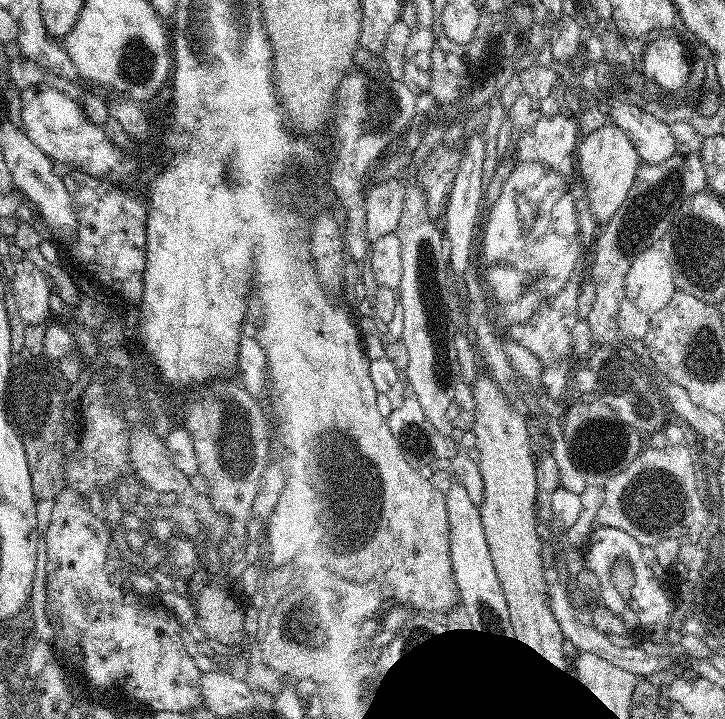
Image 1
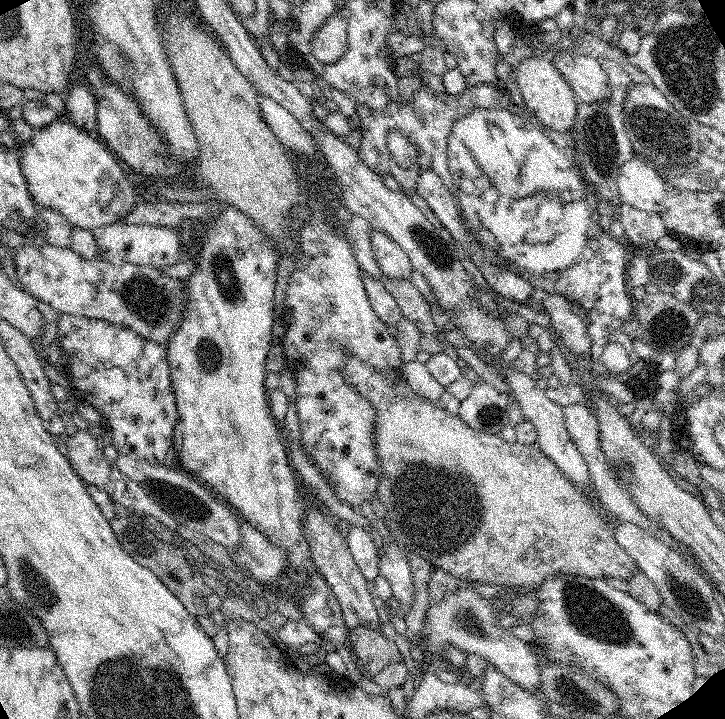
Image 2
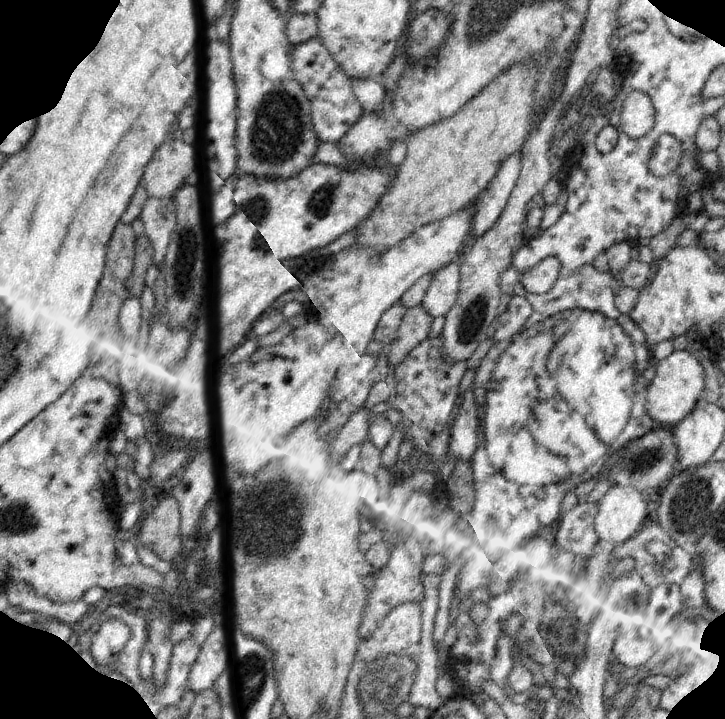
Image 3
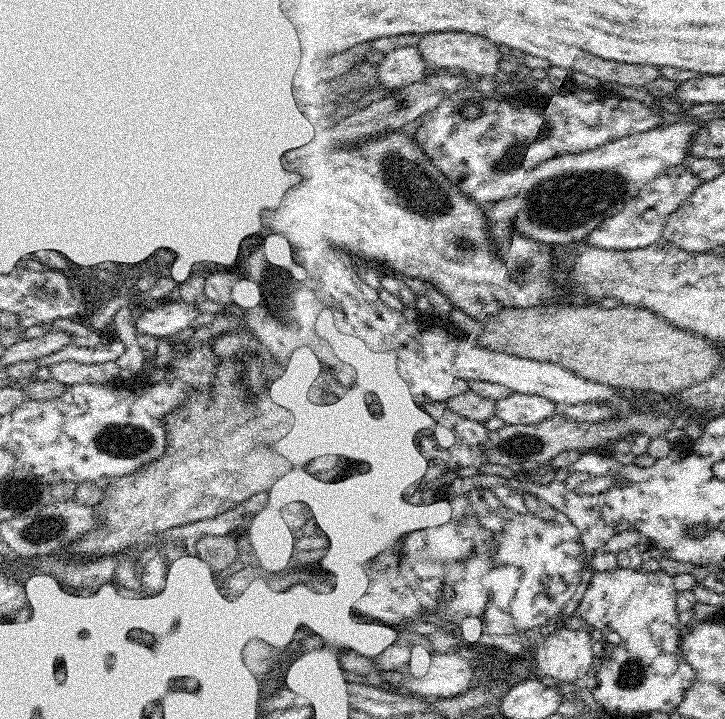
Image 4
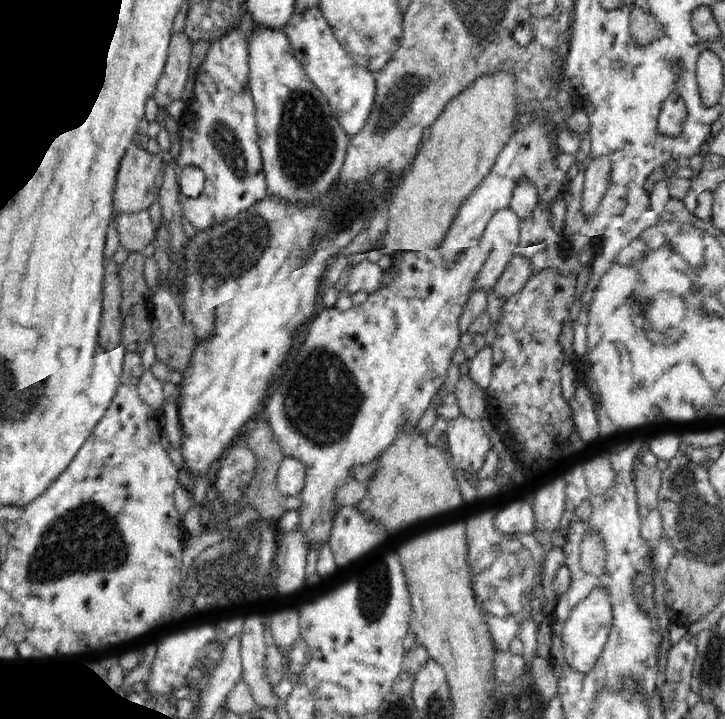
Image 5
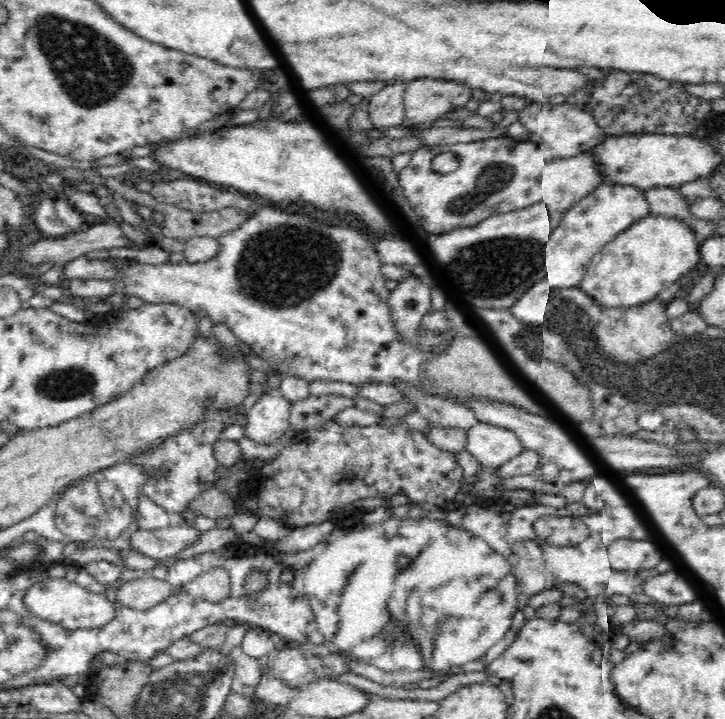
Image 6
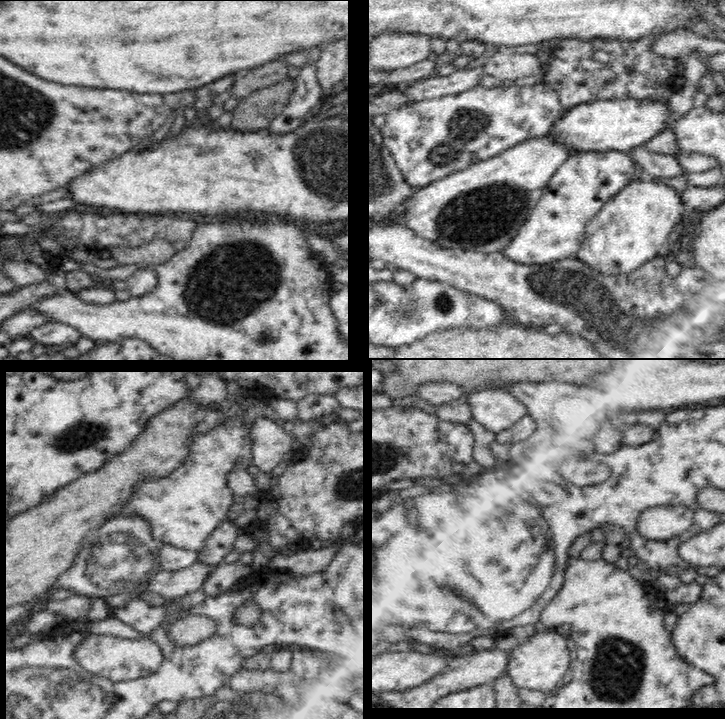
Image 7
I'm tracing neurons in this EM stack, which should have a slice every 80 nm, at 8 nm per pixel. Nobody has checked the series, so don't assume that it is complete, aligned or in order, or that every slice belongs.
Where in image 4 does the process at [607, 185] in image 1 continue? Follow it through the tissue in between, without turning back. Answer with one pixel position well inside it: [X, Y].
[568, 655]

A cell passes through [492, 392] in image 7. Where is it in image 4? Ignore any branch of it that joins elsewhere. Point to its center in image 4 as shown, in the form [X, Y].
[521, 408]

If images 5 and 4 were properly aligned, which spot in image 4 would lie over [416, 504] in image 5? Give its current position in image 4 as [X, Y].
[257, 433]

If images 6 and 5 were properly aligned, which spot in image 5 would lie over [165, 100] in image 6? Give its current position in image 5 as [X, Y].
[129, 473]

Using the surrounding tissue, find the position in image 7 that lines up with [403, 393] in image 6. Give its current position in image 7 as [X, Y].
[394, 376]

